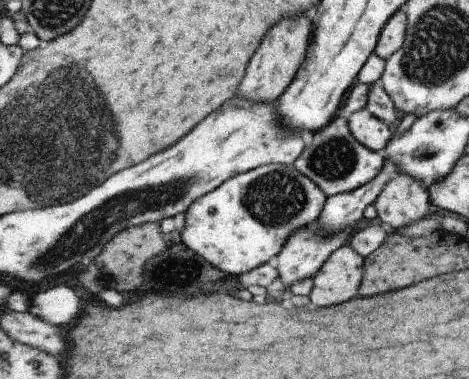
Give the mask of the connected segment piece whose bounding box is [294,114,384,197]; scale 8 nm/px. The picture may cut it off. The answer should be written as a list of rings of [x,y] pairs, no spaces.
[[[336,114],[335,118],[322,129],[311,133],[311,144],[294,162],[294,167],[311,178],[311,182],[327,197],[346,193],[374,180],[383,164],[383,159],[375,151],[359,143],[351,134],[346,117]]]

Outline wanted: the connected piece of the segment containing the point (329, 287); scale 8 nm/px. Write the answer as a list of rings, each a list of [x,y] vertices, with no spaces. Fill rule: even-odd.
[[[341,245],[314,274],[311,304],[333,306],[355,298],[363,271],[363,257],[349,245]]]

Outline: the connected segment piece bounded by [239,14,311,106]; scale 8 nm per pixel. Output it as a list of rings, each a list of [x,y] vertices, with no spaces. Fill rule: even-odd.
[[[303,14],[299,18],[285,18],[283,22],[277,22],[271,32],[267,32],[267,38],[263,38],[263,46],[255,52],[255,58],[251,60],[251,66],[247,68],[247,78],[243,80],[239,94],[253,98],[255,104],[273,104],[279,100],[287,87],[295,80],[301,64],[305,62],[307,48],[311,44],[311,22],[309,16]]]

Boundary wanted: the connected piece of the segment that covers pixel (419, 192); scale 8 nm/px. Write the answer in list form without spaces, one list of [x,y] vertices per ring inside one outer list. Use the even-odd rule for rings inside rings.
[[[395,173],[387,184],[382,185],[373,202],[376,220],[386,228],[394,229],[427,214],[431,204],[425,185],[409,177],[407,173]]]

